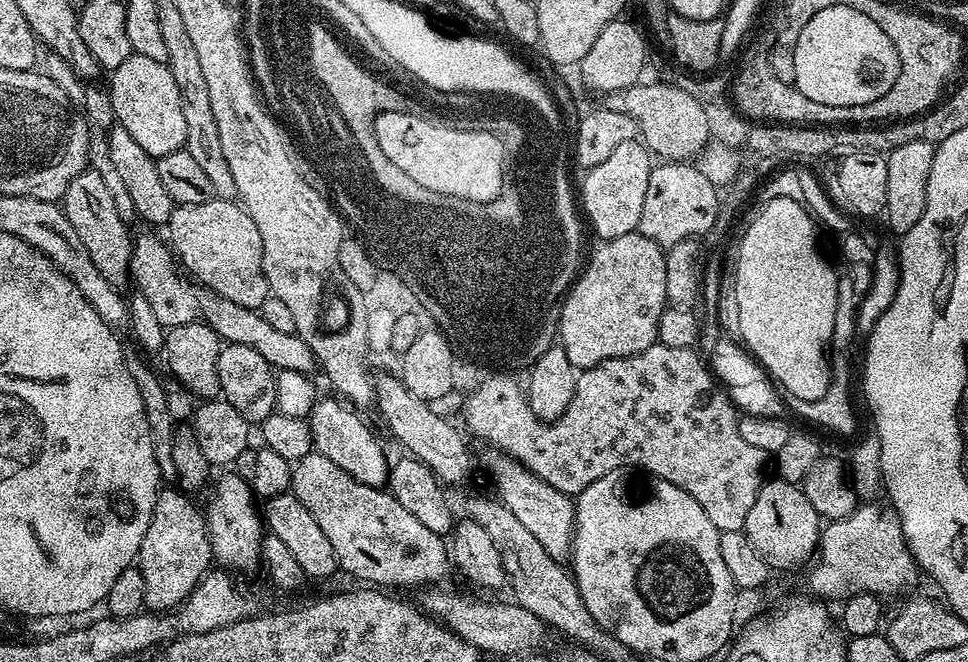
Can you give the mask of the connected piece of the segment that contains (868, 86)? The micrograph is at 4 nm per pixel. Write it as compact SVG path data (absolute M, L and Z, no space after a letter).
M830 6L804 21L794 46L795 86L811 101L825 106L862 106L874 102L894 86L901 53L872 14L851 6Z

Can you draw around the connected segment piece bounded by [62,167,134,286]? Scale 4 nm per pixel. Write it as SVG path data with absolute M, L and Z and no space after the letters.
M91 167L77 174L74 182L66 186L62 207L70 226L74 226L74 231L78 233L82 246L86 246L86 254L90 254L94 266L98 266L98 274L102 274L102 278L106 278L106 282L112 285L127 285L130 280L134 236L133 233L128 233L129 225L118 218L114 195L102 182L101 174L96 173Z

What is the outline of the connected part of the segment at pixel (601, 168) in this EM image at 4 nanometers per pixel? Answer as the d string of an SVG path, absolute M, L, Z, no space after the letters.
M639 139L622 142L598 166L583 173L584 181L578 184L578 200L582 205L586 224L600 235L601 241L622 238L640 227L642 201L646 198L646 185L654 167L654 156L647 144Z

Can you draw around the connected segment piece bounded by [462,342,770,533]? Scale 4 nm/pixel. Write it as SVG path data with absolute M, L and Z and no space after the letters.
M657 342L638 354L607 360L597 368L583 369L576 377L576 389L574 398L570 398L570 406L566 406L564 413L552 423L541 422L532 413L528 405L528 397L522 391L521 385L519 388L508 376L488 376L469 394L468 400L466 396L462 404L462 417L464 416L465 422L468 423L467 431L469 433L472 431L480 440L488 439L495 451L502 452L505 456L509 456L512 460L529 468L538 478L542 478L542 482L550 482L550 486L554 486L554 490L578 494L582 490L586 490L586 486L590 486L590 482L598 482L598 478L611 472L639 470L641 473L657 476L686 490L686 494L690 494L690 498L694 498L694 502L698 502L698 506L702 506L702 510L706 510L706 518L710 518L710 522L714 522L714 526L720 533L743 532L746 517L750 515L750 506L754 506L754 498L758 498L758 490L764 485L766 479L764 471L767 468L769 471L770 453L766 450L757 450L755 446L749 446L742 438L742 434L738 434L738 409L729 399L729 393L721 387L716 376L710 371L709 365L705 361L703 364L702 361L704 360L699 351L690 348L674 350L674 346L666 346Z

